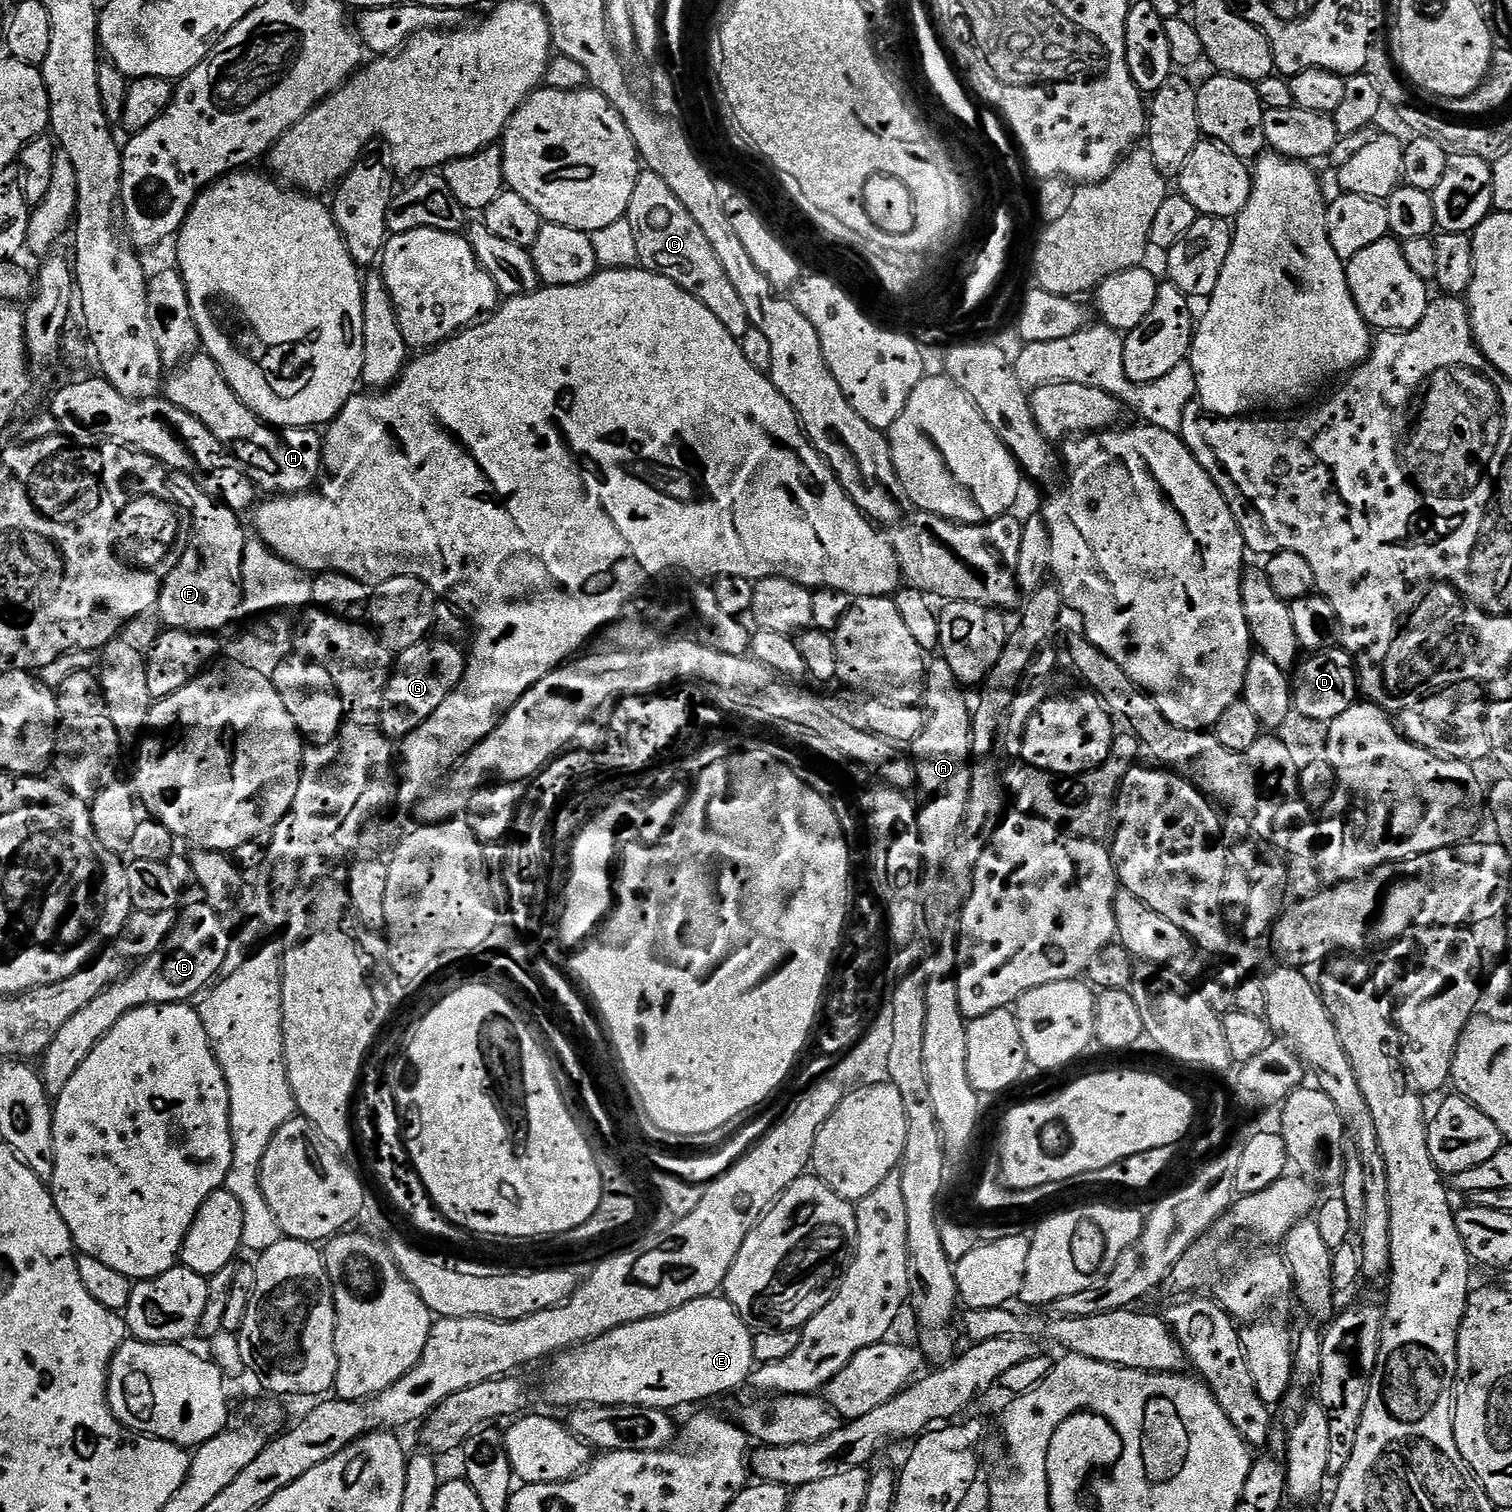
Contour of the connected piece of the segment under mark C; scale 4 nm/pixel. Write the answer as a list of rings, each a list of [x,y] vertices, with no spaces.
[[[640,171],[634,182],[634,194],[630,194],[626,219],[634,230],[639,267],[670,278],[670,282],[698,298],[698,302],[702,302],[702,306],[706,306],[706,310],[710,310],[710,314],[714,314],[714,318],[718,318],[718,322],[722,322],[722,326],[726,326],[732,336],[739,338],[746,334],[750,325],[742,298],[738,298],[730,278],[726,278],[726,270],[722,270],[722,262],[718,262],[698,222],[690,218],[686,206],[682,206],[682,202],[670,194],[670,186],[666,186],[658,174]]]

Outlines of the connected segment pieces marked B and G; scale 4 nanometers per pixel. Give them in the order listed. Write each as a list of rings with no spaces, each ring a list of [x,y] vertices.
[[[206,902],[199,903],[183,909],[184,916],[182,912],[175,932],[168,937],[160,951],[135,965],[136,973],[133,976],[132,973],[125,975],[123,980],[90,1002],[86,1010],[78,1010],[78,1014],[74,1014],[74,1018],[62,1026],[58,1038],[50,1042],[42,1057],[42,1079],[49,1097],[55,1098],[62,1094],[66,1082],[74,1078],[74,1070],[86,1062],[90,1050],[94,1050],[94,1046],[106,1033],[114,1030],[116,1023],[126,1013],[147,1004],[183,1004],[191,1001],[191,996],[199,997],[219,977],[222,962],[226,962],[226,954],[234,942],[234,936],[228,933],[224,925],[225,917],[221,913],[215,912]]]
[[[429,638],[410,646],[405,652],[395,657],[392,676],[386,686],[386,694],[382,702],[382,718],[379,729],[393,742],[403,741],[458,686],[458,682],[464,677],[466,652],[459,644],[451,644],[439,638]]]

